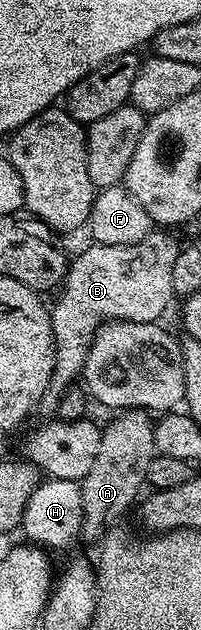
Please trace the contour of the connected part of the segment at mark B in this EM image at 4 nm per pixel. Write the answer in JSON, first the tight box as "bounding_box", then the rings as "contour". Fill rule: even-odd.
{"bounding_box":[44,228,181,407],"contour":[[[157,228],[139,240],[139,244],[89,244],[74,262],[72,259],[68,263],[65,281],[56,295],[57,303],[51,306],[53,371],[44,405],[56,407],[61,395],[78,381],[85,368],[93,335],[106,320],[157,322],[164,316],[165,309],[175,302],[171,271],[181,246],[169,234],[172,233]]]}

